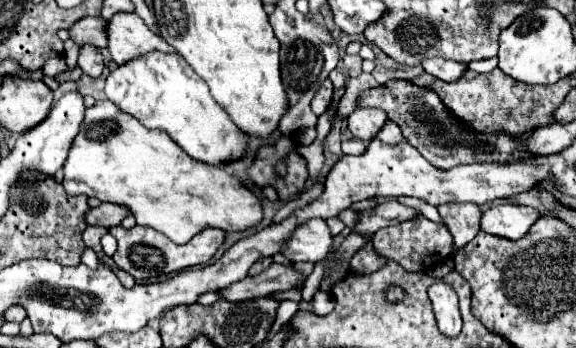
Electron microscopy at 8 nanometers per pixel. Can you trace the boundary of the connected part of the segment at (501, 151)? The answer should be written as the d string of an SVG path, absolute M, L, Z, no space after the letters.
M389 80L383 86L369 88L361 92L359 106L373 106L381 108L387 118L403 130L403 136L425 156L427 162L431 162L435 168L449 170L457 164L471 164L471 162L511 162L511 160L525 160L535 156L529 152L529 138L533 130L521 134L521 136L509 136L505 132L477 132L465 122L461 122L439 98L439 94L431 88L417 86L409 80Z

